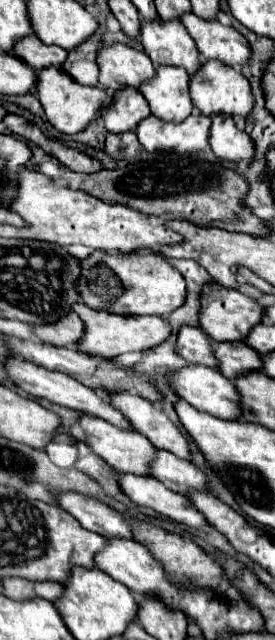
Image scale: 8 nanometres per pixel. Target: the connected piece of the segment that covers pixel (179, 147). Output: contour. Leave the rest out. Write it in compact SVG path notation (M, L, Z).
M193 112L183 124L167 124L157 116L149 116L135 130L147 152L175 150L179 154L195 154L209 148L211 118Z

